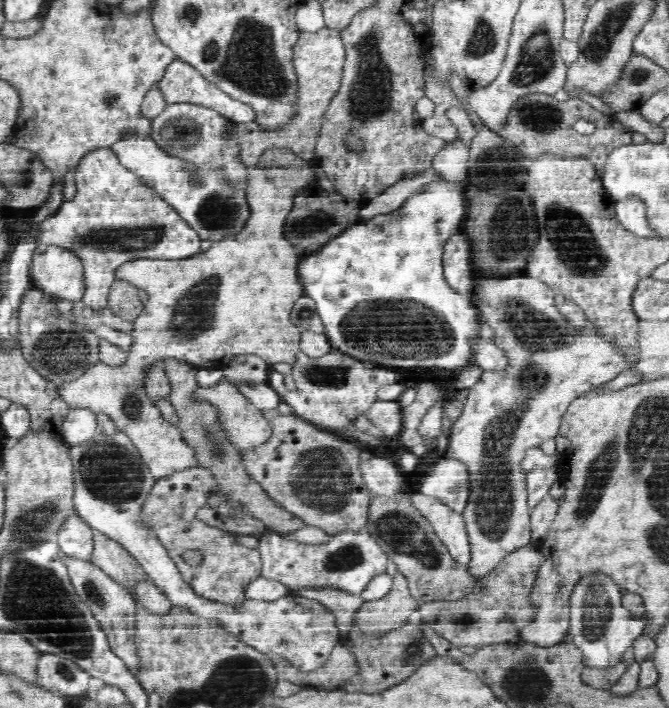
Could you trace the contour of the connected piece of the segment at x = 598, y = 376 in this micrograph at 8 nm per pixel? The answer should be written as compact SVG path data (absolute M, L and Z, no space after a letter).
M479 270L474 272L472 282L474 284L471 283L470 293L474 296L478 323L485 326L486 335L506 357L502 367L498 370L483 370L478 382L469 388L466 404L450 430L450 442L445 450L445 456L463 460L471 472L472 492L461 513L473 551L473 562L468 567L473 576L479 578L496 567L506 554L531 543L531 515L526 504L525 472L520 467L524 450L537 448L559 432L561 418L578 394L616 378L628 366L614 352L614 345L602 340L594 328L588 333L573 329L560 316L550 288L534 278L528 278L525 272L524 276L514 274L508 278L494 278L488 271Z

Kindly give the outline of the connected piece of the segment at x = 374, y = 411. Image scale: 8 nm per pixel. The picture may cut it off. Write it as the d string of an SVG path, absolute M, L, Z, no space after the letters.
M380 398L369 408L366 416L384 432L384 436L397 438L404 426L403 410L399 401Z

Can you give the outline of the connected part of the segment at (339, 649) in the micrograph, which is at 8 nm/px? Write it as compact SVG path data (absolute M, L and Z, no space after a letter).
M336 646L330 654L328 662L310 673L296 669L290 664L288 658L273 657L273 659L279 679L285 679L304 687L340 688L340 684L355 672L355 658L346 649L346 646Z

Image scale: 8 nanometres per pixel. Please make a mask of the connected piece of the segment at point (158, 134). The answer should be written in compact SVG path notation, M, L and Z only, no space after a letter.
M174 102L153 118L151 137L172 155L180 155L182 159L196 159L198 164L206 167L226 167L240 186L245 186L246 166L235 158L234 143L226 141L222 132L226 130L226 122L215 110L190 102Z

